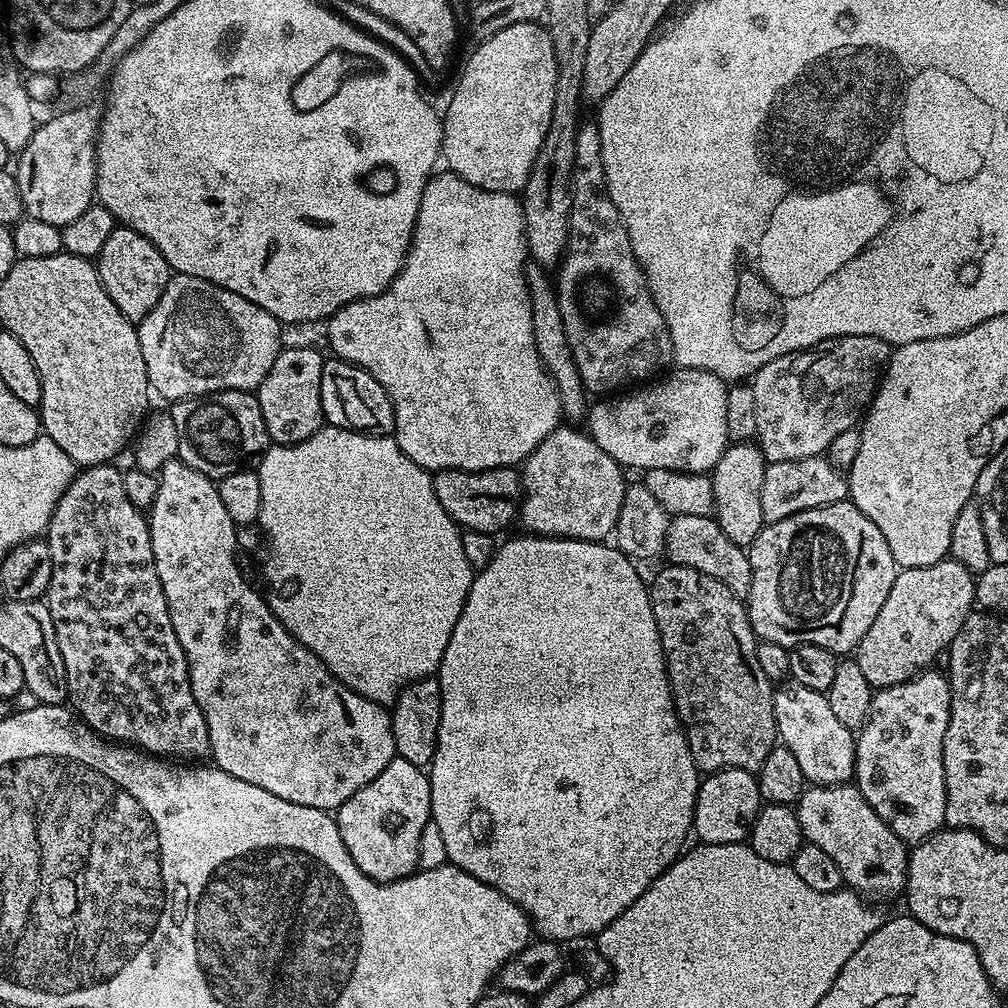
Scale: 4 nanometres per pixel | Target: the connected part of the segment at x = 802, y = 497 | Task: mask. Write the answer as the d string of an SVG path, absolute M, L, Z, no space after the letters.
M811 456L790 462L768 464L762 478L762 518L765 524L782 522L802 510L827 504L842 504L849 499L848 477L824 456Z

